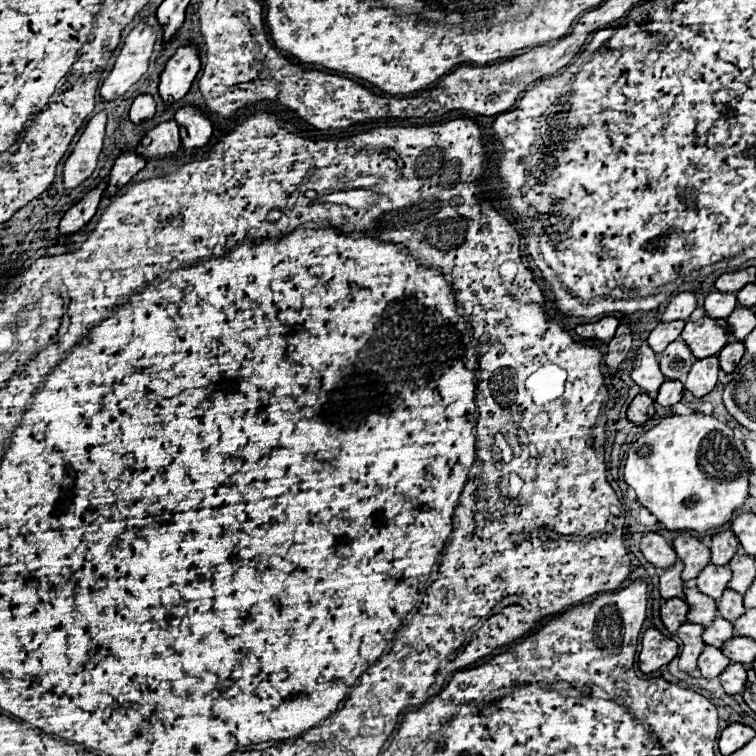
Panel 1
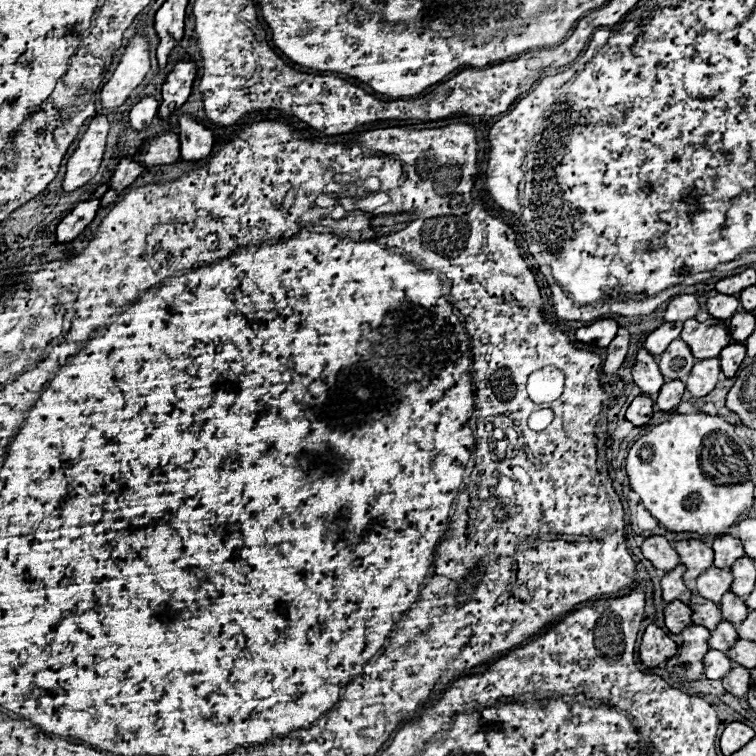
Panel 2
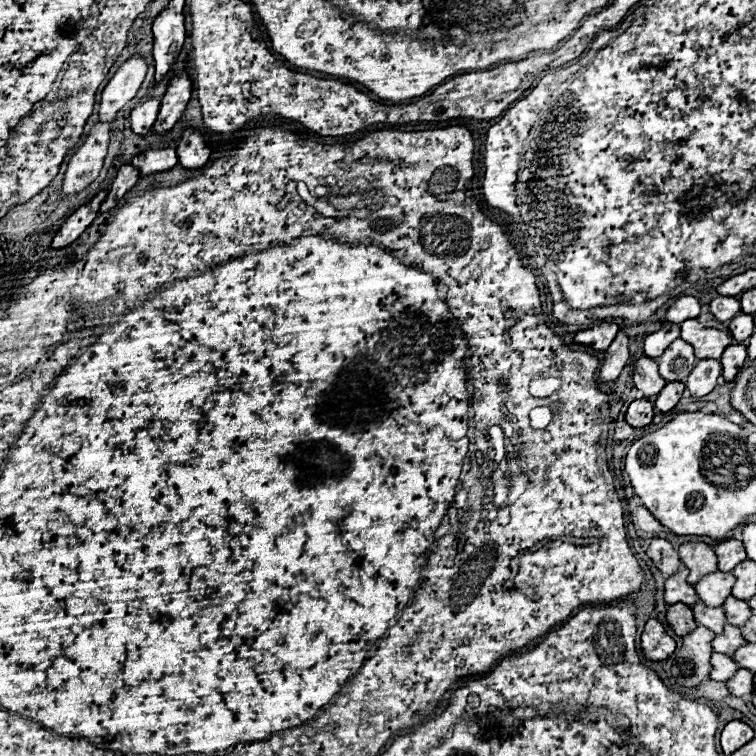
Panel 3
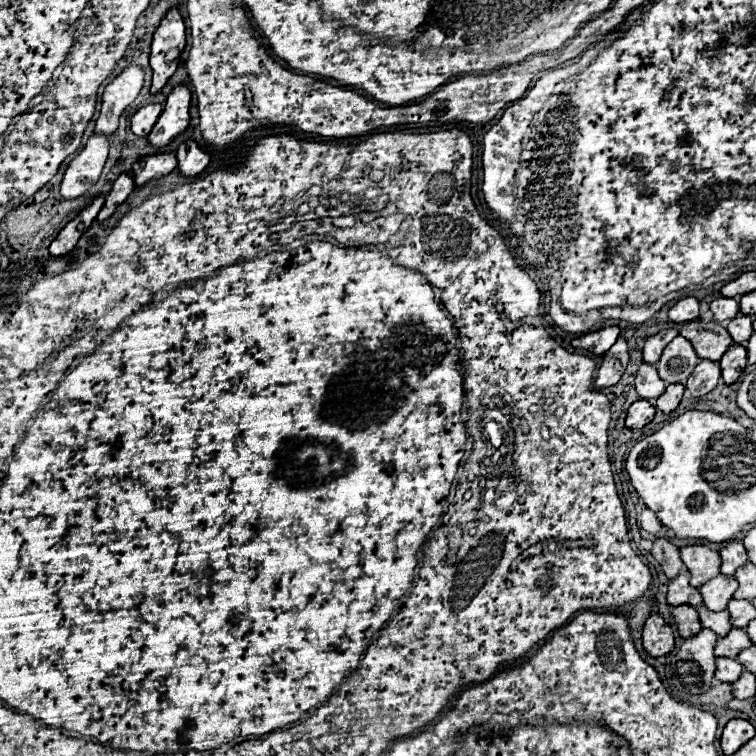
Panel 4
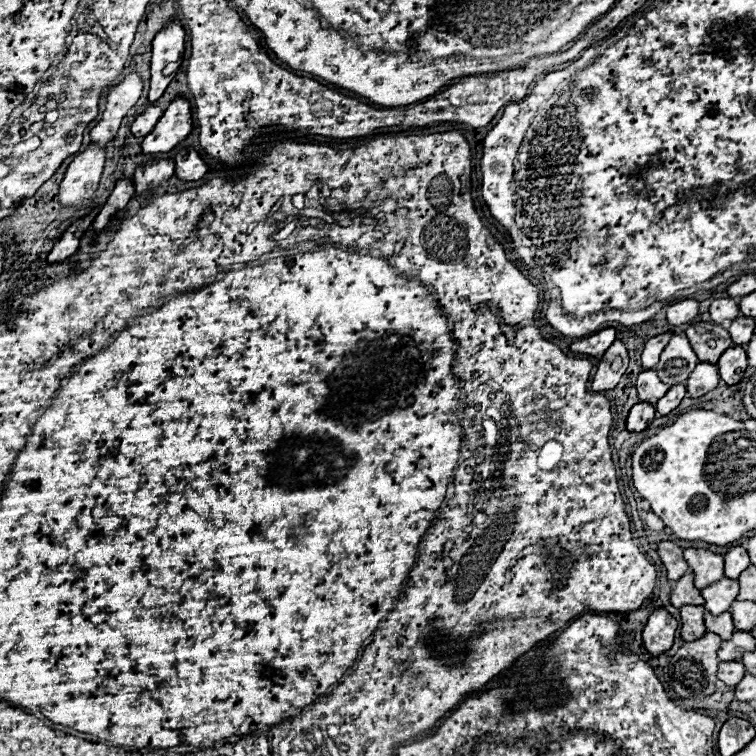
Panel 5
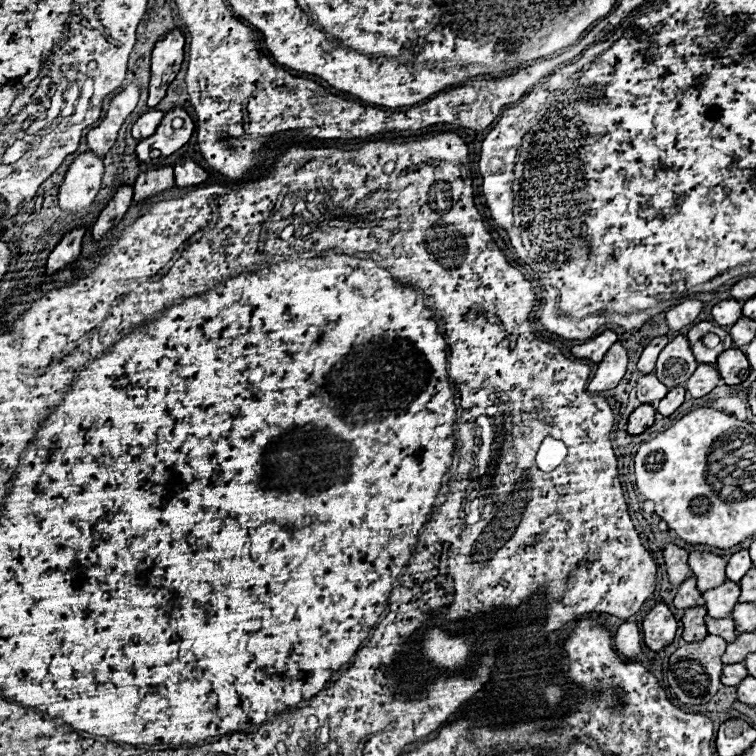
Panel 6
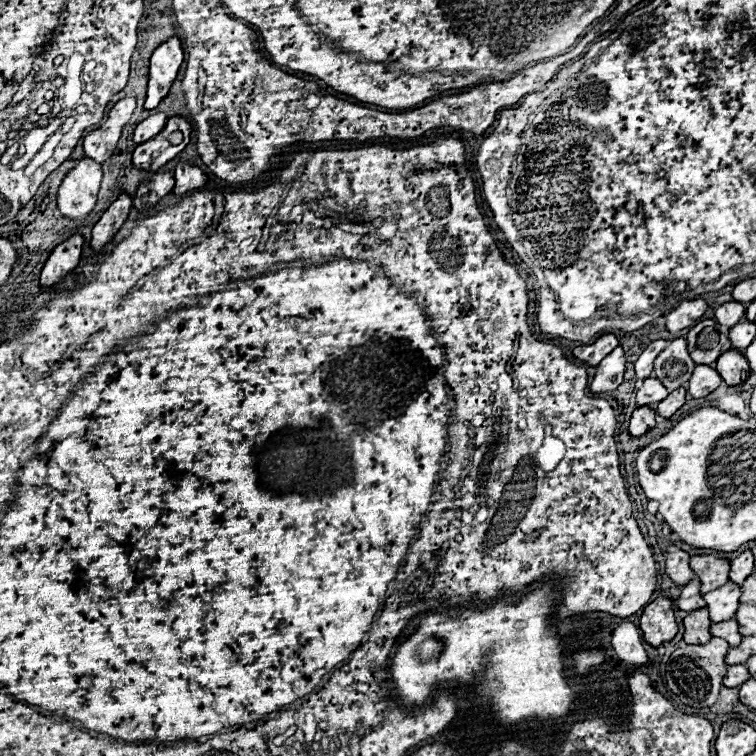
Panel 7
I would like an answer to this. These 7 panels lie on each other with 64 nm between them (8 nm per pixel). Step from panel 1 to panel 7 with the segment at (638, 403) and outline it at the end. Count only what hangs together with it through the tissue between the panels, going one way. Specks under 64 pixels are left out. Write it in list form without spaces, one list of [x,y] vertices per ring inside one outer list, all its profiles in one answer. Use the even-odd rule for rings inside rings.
[[[648,406],[636,408],[634,414],[632,414],[632,420],[630,420],[630,434],[632,436],[646,434],[650,428],[656,426],[654,418],[656,418],[656,412],[652,408],[648,408]]]

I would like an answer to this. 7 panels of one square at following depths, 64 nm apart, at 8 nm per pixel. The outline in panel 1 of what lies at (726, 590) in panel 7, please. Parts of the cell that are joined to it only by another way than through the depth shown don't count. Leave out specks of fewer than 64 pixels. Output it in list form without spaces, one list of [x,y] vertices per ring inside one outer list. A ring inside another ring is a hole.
[[[704,566],[704,570],[698,574],[698,588],[714,598],[714,600],[720,600],[722,592],[728,588],[728,582],[732,578],[732,570],[728,570],[728,566]]]

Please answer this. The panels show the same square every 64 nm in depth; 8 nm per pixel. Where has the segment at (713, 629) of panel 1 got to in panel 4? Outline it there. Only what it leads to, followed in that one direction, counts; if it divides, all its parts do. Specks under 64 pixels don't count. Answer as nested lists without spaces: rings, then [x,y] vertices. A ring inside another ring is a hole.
[[[732,628],[724,638],[718,638],[718,640],[716,640],[714,654],[724,654],[726,658],[736,658],[736,654],[738,654],[744,646],[752,646],[752,642],[748,640],[746,632],[740,630],[740,628]]]

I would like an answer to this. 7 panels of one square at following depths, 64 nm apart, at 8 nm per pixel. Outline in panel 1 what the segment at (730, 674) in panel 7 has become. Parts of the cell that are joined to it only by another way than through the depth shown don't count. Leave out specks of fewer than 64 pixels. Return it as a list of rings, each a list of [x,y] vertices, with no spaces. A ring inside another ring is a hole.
[[[704,646],[700,658],[698,658],[698,670],[704,678],[716,678],[722,674],[724,666],[728,666],[728,658],[724,658],[722,650],[720,648],[714,648],[714,646]]]

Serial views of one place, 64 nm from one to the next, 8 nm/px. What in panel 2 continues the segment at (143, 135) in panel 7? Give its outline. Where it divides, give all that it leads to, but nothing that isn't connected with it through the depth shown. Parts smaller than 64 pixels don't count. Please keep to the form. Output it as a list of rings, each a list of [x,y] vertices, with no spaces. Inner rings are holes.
[[[146,96],[142,98],[140,102],[136,102],[130,110],[130,124],[136,128],[136,130],[142,130],[146,128],[152,118],[156,116],[156,110],[158,110],[158,102],[152,98],[152,96]]]

